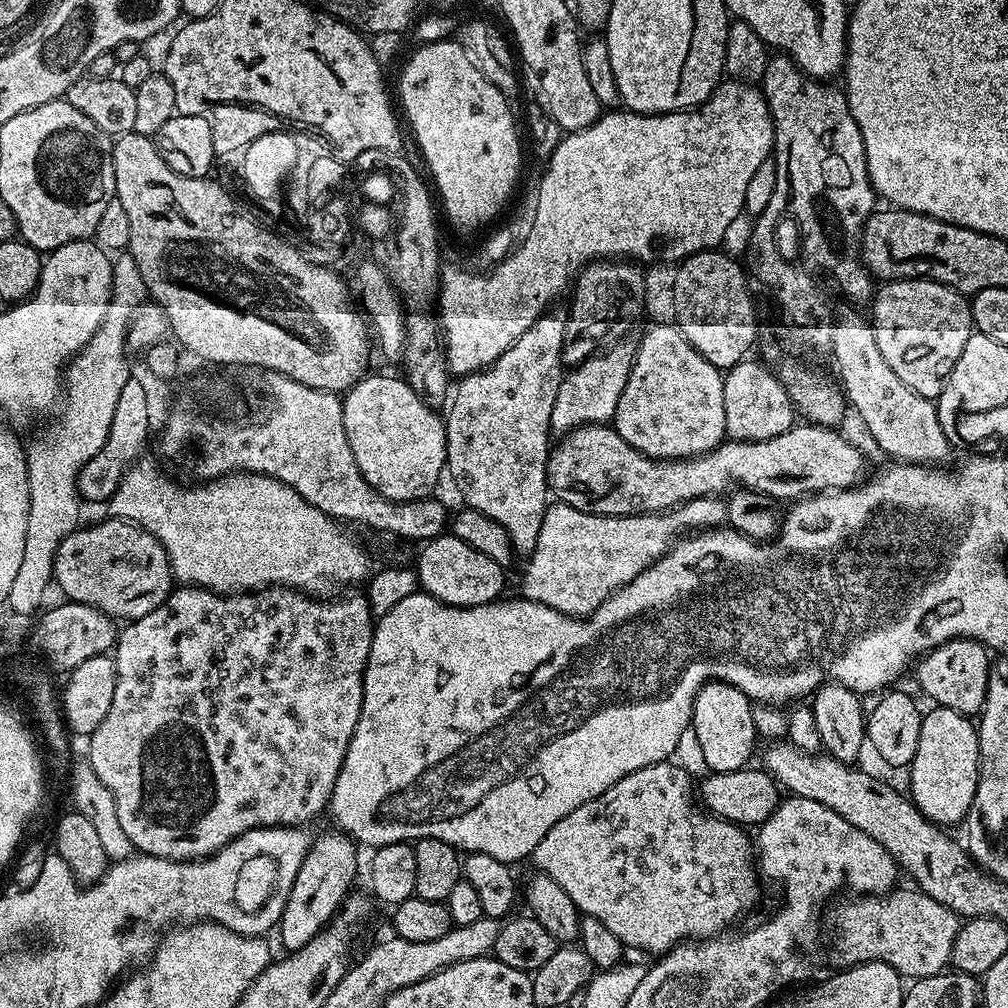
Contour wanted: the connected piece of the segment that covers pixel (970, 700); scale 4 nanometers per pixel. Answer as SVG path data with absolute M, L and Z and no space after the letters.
M947 640L932 651L924 653L914 664L914 677L921 684L921 690L925 697L932 699L939 707L949 708L958 714L972 718L979 713L984 706L986 698L986 686L988 685L988 669L990 667L990 652L979 640Z

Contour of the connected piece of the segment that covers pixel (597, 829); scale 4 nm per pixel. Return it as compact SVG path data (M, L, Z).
M676 762L651 764L642 770L634 770L630 774L626 774L626 778L614 782L614 786L610 786L610 790L598 794L598 798L578 806L578 810L570 810L570 814L566 814L566 818L554 822L554 826L550 826L550 830L546 830L546 838L542 838L542 842L538 842L538 846L532 851L530 857L530 864L533 864L533 869L536 872L554 878L554 882L558 882L558 886L562 886L562 890L566 890L566 894L570 894L574 906L579 908L583 915L598 918L598 922L604 923L624 943L625 949L628 950L637 948L640 952L663 954L684 941L706 940L727 933L735 925L732 923L739 916L746 915L755 906L756 899L760 896L762 880L758 875L757 865L754 863L753 841L750 836L744 833L747 831L741 825L732 824L728 820L721 820L719 816L713 816L707 810L701 811L699 807L696 809L692 805L694 780L692 784L687 770L672 763Z

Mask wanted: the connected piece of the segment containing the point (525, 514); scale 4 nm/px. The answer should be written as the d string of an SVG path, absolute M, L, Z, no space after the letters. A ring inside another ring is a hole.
M549 310L506 350L497 360L481 372L471 372L455 385L452 405L446 411L446 446L448 447L447 475L452 475L467 507L486 514L510 538L517 553L531 554L538 542L543 516L550 505L548 486L548 436L553 435L550 414L554 414L554 398L558 398L558 386L564 378L566 365L562 360L562 346L566 334L563 311Z

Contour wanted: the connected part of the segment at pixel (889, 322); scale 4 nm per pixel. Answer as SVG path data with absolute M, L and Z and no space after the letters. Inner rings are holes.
M919 278L881 283L875 289L870 307L876 345L890 370L894 370L914 394L935 401L974 331L969 301L936 280Z

